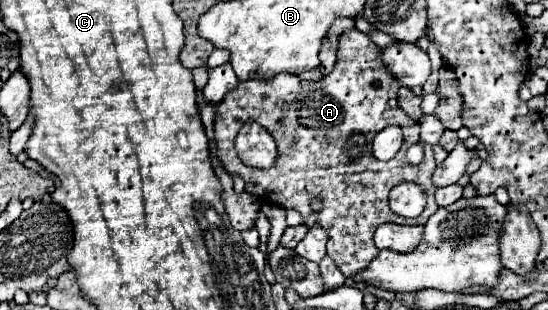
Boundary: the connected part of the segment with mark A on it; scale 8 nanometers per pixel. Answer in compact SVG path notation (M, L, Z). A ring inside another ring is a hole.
M349 29L339 37L333 71L321 81L313 83L303 81L297 75L277 75L271 83L239 83L223 97L215 113L213 139L223 169L231 177L239 175L245 181L245 191L257 195L261 201L299 211L307 227L321 223L329 233L327 255L337 263L345 277L361 273L379 255L379 249L373 245L373 233L379 225L425 225L437 211L435 187L431 183L437 165L433 149L423 143L423 161L419 165L407 163L405 151L413 143L419 143L419 125L401 111L397 91L399 83L379 59L379 47L371 43L365 33ZM247 121L263 125L277 143L279 155L271 169L249 169L239 159L235 137ZM391 123L403 129L405 139L399 153L385 163L371 155L371 143L373 137ZM399 183L417 183L425 191L427 205L419 217L403 219L389 209L387 195ZM315 197L323 199L323 211L319 213L311 211L311 201Z

